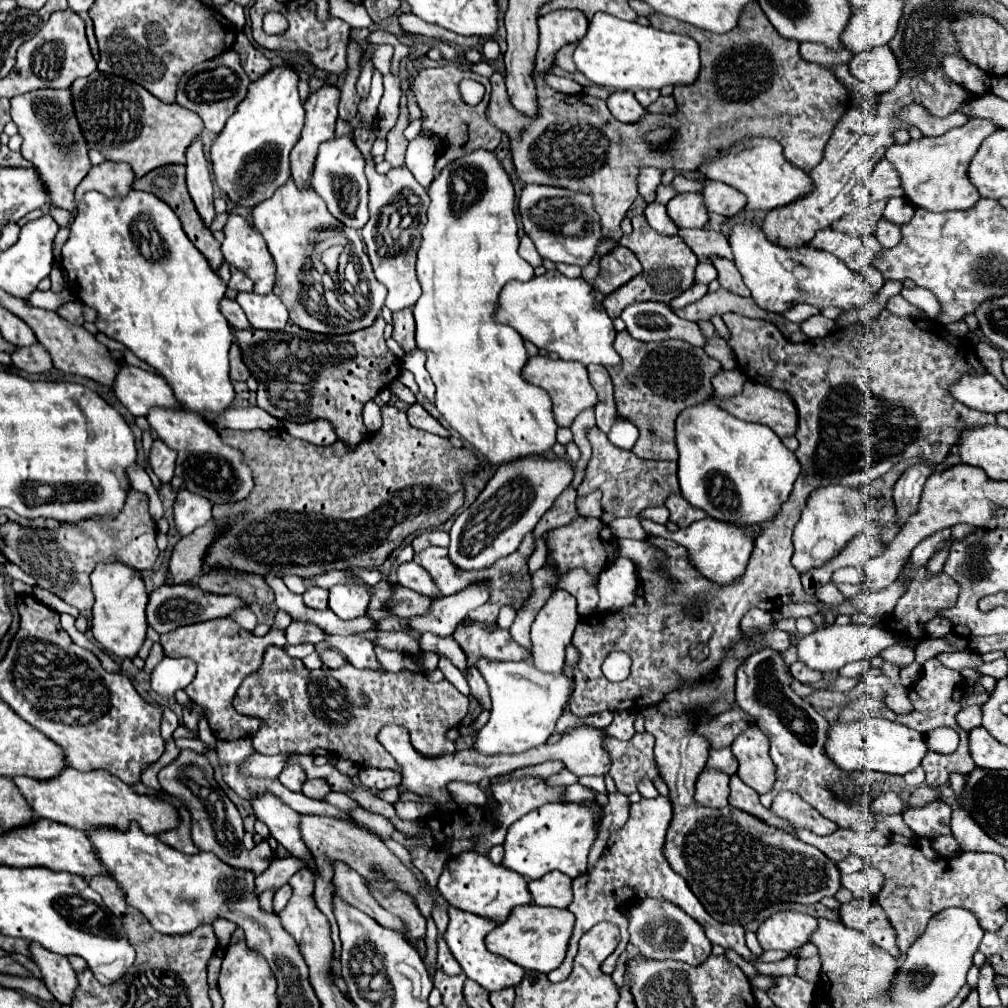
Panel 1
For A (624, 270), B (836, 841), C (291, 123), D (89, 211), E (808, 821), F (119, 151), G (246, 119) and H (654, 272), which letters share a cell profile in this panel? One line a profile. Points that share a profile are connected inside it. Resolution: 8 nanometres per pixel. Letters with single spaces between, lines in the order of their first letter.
A
B
C G
D
E
F
H

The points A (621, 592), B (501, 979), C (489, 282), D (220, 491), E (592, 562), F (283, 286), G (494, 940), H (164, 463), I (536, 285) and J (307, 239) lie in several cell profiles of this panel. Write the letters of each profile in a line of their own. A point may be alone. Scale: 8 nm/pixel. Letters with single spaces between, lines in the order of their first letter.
A
B
C
D
E
F J
G
H
I

